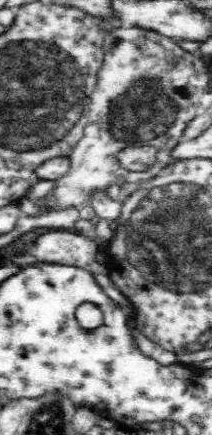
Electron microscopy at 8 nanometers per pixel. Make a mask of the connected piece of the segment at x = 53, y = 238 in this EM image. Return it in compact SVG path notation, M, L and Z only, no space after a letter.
M61 228L60 230L47 230L45 234L40 235L36 240L36 245L28 250L30 254L35 256L39 262L56 262L57 264L68 264L69 266L78 266L91 272L95 277L95 281L103 292L116 302L122 309L127 307L129 300L119 289L115 283L109 278L109 270L105 264L99 264L95 261L95 252L100 247L95 245L93 241L89 241L86 234L79 232L71 232L69 228Z

